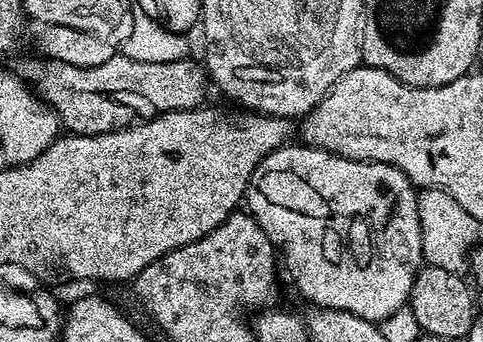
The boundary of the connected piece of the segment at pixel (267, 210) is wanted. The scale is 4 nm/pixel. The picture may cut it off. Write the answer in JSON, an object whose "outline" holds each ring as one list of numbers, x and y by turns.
{"outline":[[287,143,262,158,250,176,245,208,260,223,280,254,285,272,290,272,295,287,311,301,311,306,348,311,380,323,409,302,418,270,424,265,415,186,391,165,344,159,305,143,297,144]]}

